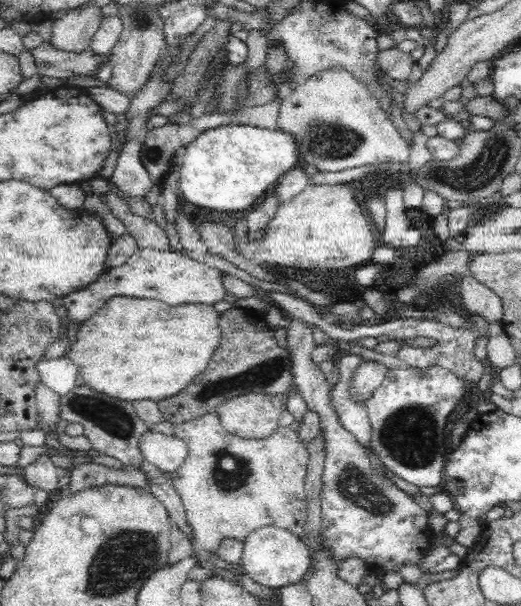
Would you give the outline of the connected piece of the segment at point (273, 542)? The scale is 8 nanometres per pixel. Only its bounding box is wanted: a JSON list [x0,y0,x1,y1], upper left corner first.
[240,525,311,589]

